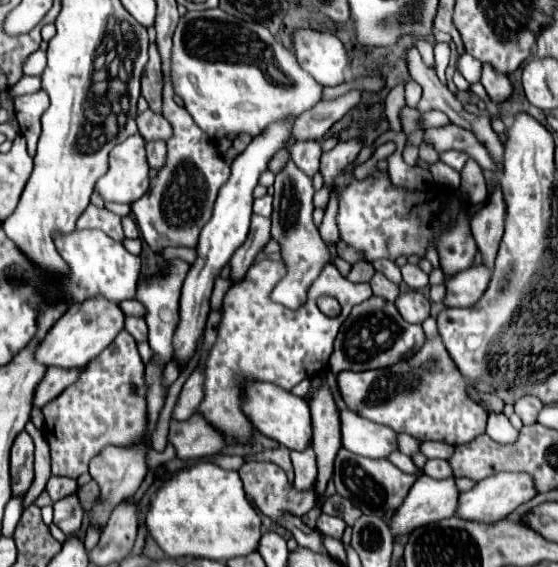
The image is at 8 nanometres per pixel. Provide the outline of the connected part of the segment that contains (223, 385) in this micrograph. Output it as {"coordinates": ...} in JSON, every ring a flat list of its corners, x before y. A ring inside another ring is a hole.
{"coordinates":[[263,260,249,268,243,282,231,286,223,300,223,320,219,326,219,338,205,360,205,400,199,410,213,426,223,430,229,440,247,442,251,436,251,422,241,412,239,380,263,380,291,390,297,382,313,378,327,370,329,356,333,352,333,340,349,316,355,304,371,298,369,284,353,284,339,274,333,264,327,264,319,278,309,288,309,298,299,310,287,310,285,306,269,298,273,286,285,274,283,262],[319,296,333,296,341,304,341,314,329,318,323,314,315,300]]}

